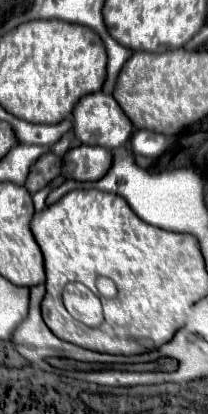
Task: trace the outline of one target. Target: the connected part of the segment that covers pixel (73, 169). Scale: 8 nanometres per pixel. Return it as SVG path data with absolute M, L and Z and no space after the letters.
M78 146L64 156L62 174L80 182L94 182L108 174L112 166L112 152L102 146Z

